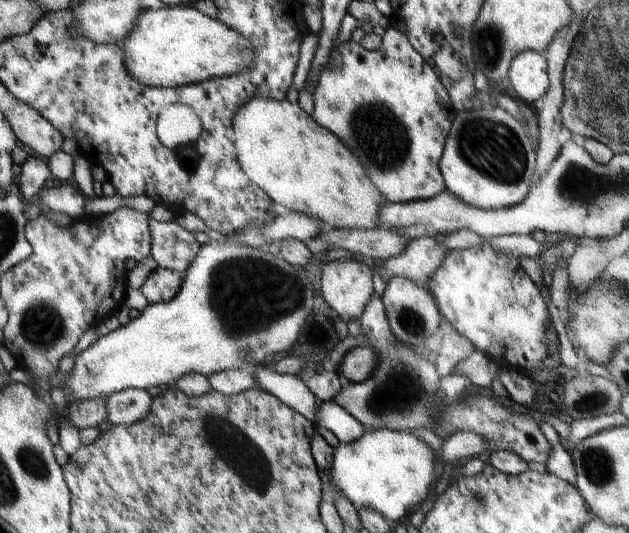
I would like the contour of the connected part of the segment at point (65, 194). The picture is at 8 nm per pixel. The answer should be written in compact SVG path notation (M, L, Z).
M71 186L53 187L42 195L40 205L45 210L66 213L73 221L85 219L85 197Z

